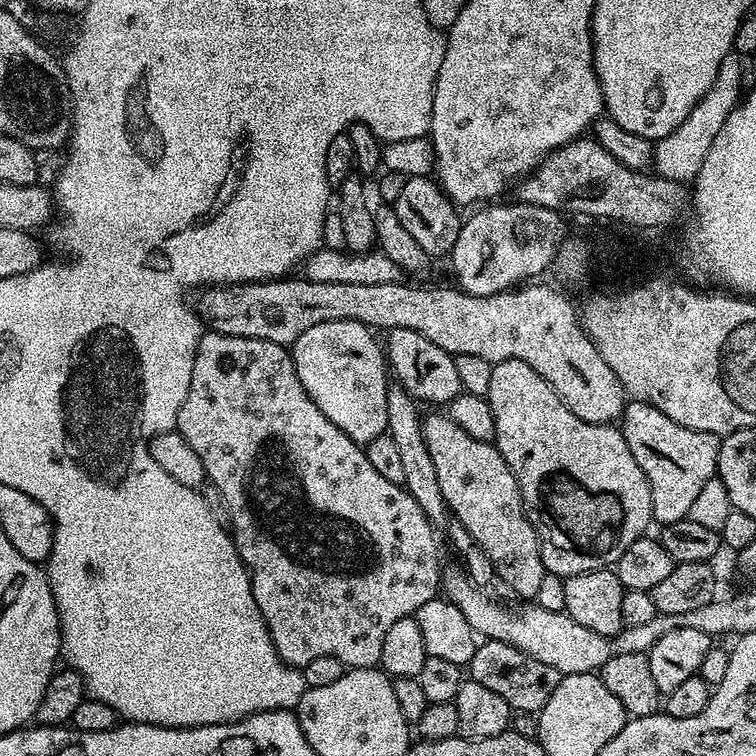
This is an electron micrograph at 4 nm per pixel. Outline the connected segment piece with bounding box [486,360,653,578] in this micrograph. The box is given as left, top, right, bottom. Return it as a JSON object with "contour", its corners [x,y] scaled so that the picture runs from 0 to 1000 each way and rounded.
{"contour":[[[665,476],[652,481],[648,495],[648,516],[643,528],[648,542],[653,542],[653,569],[656,570],[653,586],[656,594],[661,597],[664,606],[669,606],[669,616],[675,616],[675,622],[688,644],[698,689],[706,694],[714,713],[714,731],[717,733],[721,757],[730,757],[734,762],[750,765],[780,754],[810,751],[815,742],[823,738],[823,733],[828,733],[831,724],[858,702],[857,693],[864,692],[860,643],[854,638],[854,627],[849,627],[849,616],[844,616],[844,611],[839,611],[839,601],[833,601],[833,590],[828,590],[828,579],[820,573],[819,565],[810,561],[770,558],[770,553],[754,548],[754,542],[742,532],[730,511],[722,505],[722,500],[717,500],[712,495],[712,489],[696,484],[696,479],[689,476]]]}

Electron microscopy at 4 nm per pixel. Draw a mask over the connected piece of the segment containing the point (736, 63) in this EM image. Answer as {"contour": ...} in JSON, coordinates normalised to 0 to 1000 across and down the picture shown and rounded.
{"contour":[[[963,70],[955,79],[950,99],[940,111],[939,119],[919,138],[913,151],[907,153],[897,171],[889,173],[881,183],[864,192],[864,226],[881,238],[911,242],[921,234],[923,225],[933,214],[934,202],[960,156],[978,136],[983,118],[980,114],[980,85],[983,75],[978,70]]]}

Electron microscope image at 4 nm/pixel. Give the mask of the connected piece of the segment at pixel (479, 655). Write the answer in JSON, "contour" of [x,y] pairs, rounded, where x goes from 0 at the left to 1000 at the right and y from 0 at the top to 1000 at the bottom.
{"contour":[[[643,845],[631,851],[627,870],[622,870],[616,889],[623,899],[643,907],[643,913],[653,913],[653,918],[667,925],[683,944],[714,943],[717,934],[722,934],[728,925],[728,918],[733,918],[743,893],[738,886],[733,886],[733,881],[722,881],[722,876],[712,876],[712,870],[701,870],[701,865],[669,849]]]}

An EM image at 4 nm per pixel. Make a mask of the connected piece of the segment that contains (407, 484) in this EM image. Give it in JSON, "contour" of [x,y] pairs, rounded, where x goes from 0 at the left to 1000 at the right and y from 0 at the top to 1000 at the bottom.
{"contour":[[[528,511],[515,512],[511,521],[511,553],[513,554],[512,577],[519,581],[526,595],[526,606],[532,611],[533,646],[553,664],[558,680],[566,683],[573,700],[587,701],[595,687],[593,665],[585,659],[585,648],[579,644],[579,627],[574,623],[574,610],[569,606],[569,595],[563,595],[563,579],[558,560],[558,545],[554,545],[552,530],[537,515]]]}

